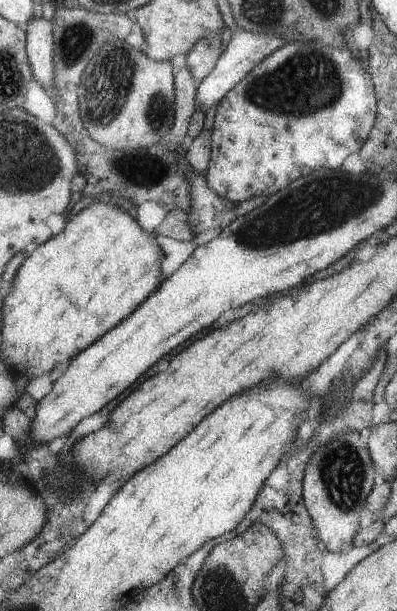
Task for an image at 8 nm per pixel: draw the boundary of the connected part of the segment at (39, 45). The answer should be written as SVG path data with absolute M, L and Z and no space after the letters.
M32 16L25 25L27 34L27 54L31 75L50 96L56 94L52 80L52 38L51 22L40 17Z

